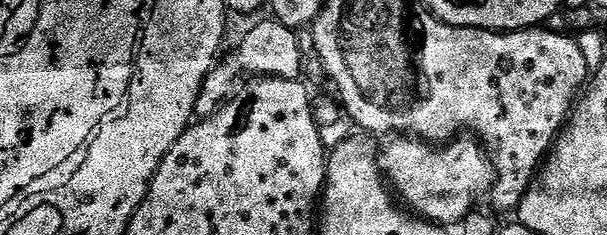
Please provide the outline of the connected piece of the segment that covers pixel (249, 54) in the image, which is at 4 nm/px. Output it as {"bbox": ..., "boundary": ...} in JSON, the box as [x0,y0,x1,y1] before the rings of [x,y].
{"bbox":[195,18,303,118],"boundary":[[[274,18],[256,19],[251,29],[239,40],[239,45],[232,50],[231,56],[224,55],[203,78],[203,85],[195,103],[195,116],[202,118],[211,116],[224,100],[232,95],[237,81],[235,76],[258,78],[260,76],[276,76],[282,80],[299,80],[303,72],[303,44],[299,41],[300,33],[296,29],[285,26]]]}

